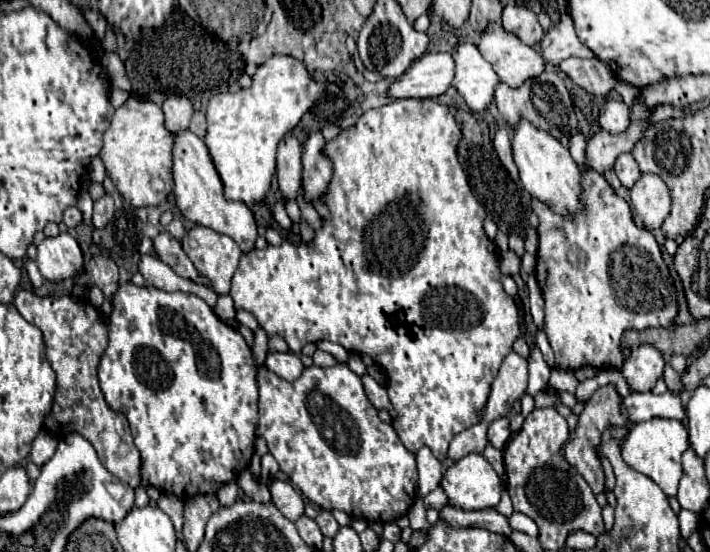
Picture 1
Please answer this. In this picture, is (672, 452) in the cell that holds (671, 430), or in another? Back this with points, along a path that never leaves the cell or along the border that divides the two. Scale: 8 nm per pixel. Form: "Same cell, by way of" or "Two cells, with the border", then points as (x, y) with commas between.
Same cell, by way of (675, 441)

